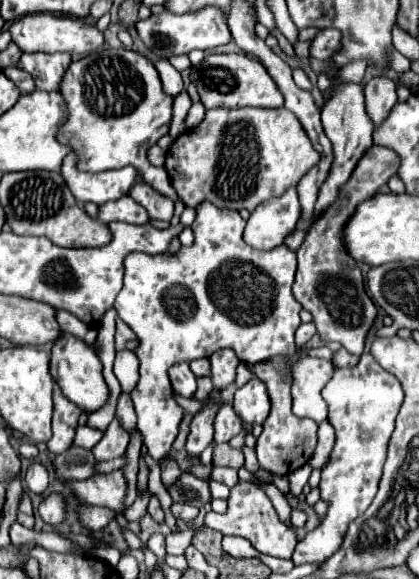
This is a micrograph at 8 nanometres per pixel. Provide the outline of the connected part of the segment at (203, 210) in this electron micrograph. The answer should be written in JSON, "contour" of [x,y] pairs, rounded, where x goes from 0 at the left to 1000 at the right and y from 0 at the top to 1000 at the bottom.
{"contour":[[[496,347],[468,358],[468,382],[458,385],[463,420],[453,427],[430,427],[420,437],[348,440],[310,437],[296,447],[296,496],[282,506],[272,530],[282,547],[305,558],[305,565],[329,582],[329,599],[320,603],[334,623],[334,658],[310,679],[325,717],[329,744],[344,755],[344,772],[368,796],[382,796],[401,786],[434,727],[434,703],[415,689],[415,675],[401,655],[401,637],[420,627],[453,627],[477,617],[496,617],[525,603],[554,603],[563,617],[606,634],[616,627],[644,623],[654,617],[678,617],[692,623],[692,613],[711,613],[702,599],[702,575],[716,565],[716,534],[721,527],[697,509],[697,489],[706,472],[706,437],[683,423],[668,423],[649,434],[616,434],[582,420],[578,399],[587,382],[568,364],[525,361]]]}

